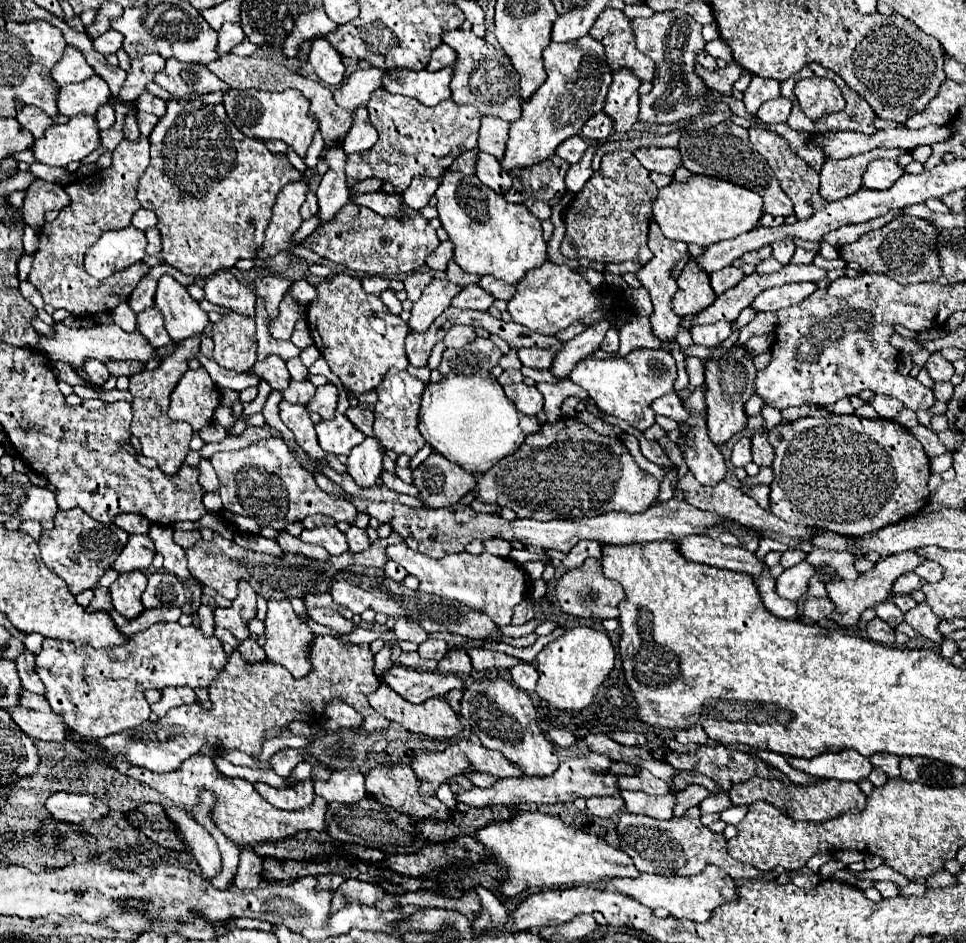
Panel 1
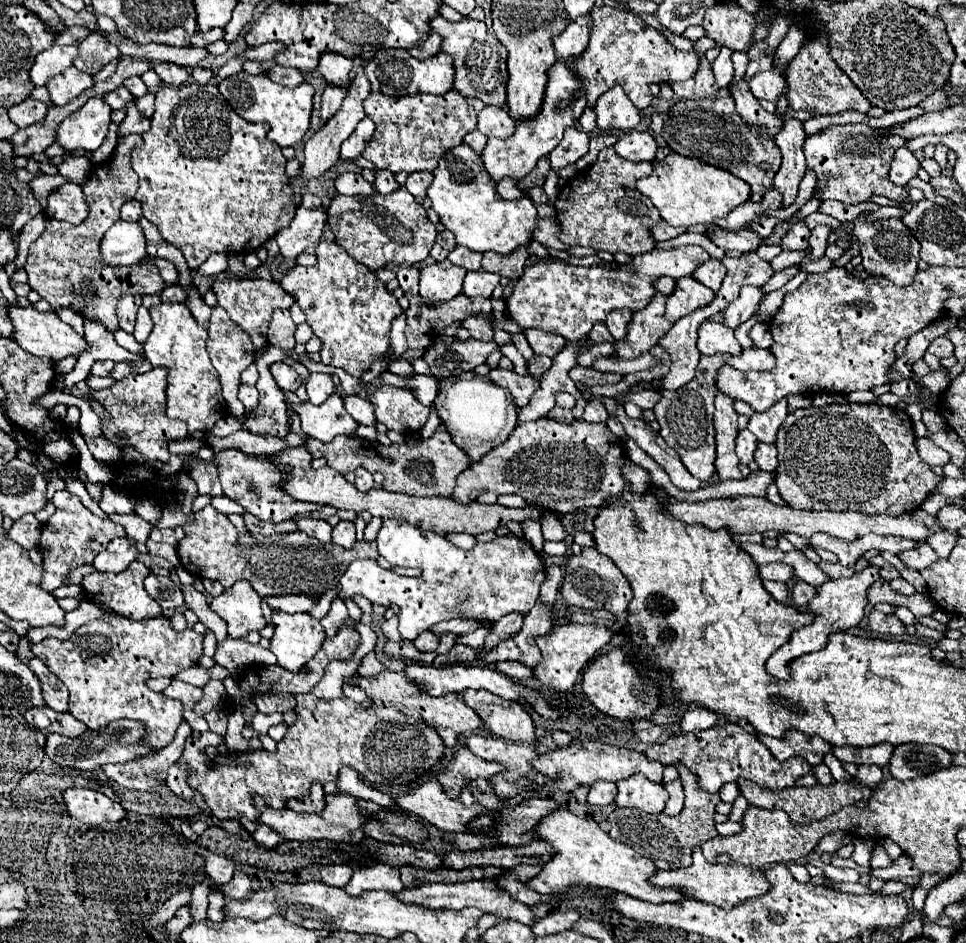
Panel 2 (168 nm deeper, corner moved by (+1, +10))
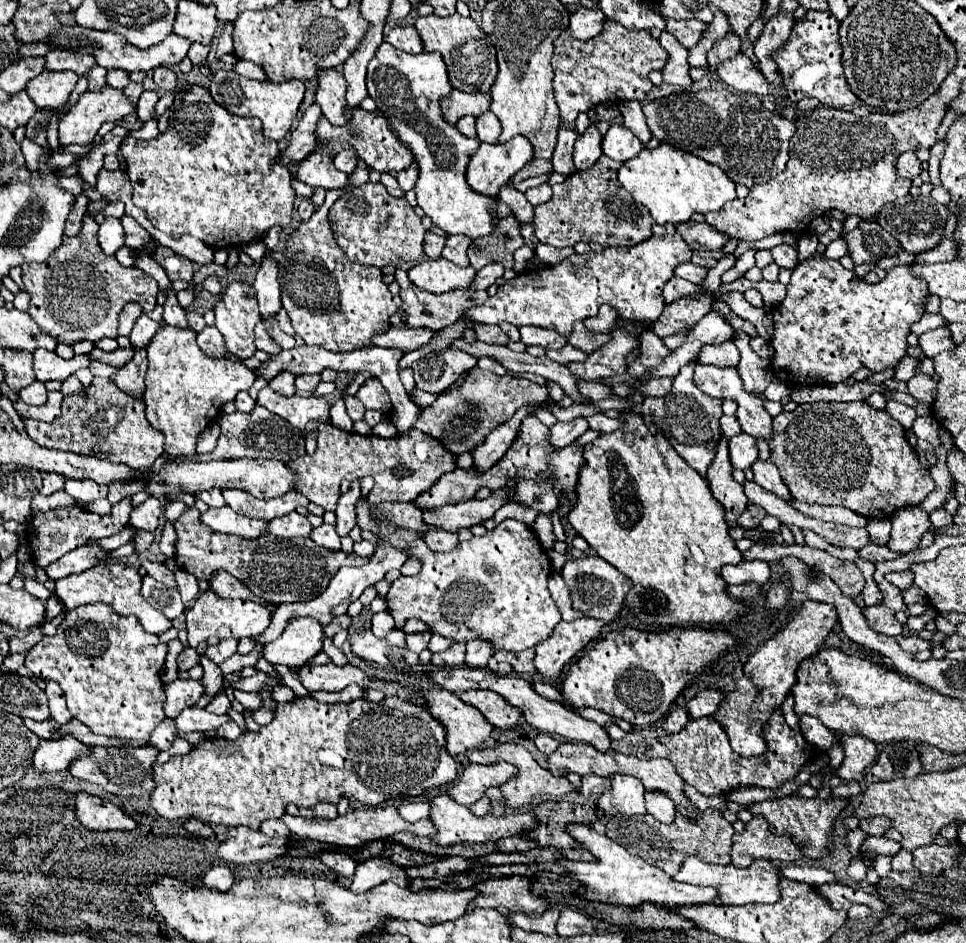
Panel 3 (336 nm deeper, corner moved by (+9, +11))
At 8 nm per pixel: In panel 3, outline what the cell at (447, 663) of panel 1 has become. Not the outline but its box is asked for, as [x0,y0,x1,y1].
[431,643,465,667]

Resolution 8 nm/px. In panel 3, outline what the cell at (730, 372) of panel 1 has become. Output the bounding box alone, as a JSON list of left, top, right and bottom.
[707,437,749,527]

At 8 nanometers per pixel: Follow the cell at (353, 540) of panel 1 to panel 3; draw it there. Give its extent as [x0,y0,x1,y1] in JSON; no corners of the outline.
[309,523,341,551]

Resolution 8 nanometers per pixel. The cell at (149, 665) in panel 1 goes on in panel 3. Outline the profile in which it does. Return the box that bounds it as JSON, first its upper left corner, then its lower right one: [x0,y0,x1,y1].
[25,603,167,739]

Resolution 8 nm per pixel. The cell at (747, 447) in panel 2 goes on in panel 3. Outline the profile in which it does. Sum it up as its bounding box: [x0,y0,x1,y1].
[729,435,757,469]

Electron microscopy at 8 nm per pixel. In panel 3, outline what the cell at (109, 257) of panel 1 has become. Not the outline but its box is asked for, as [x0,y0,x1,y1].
[99,217,125,255]

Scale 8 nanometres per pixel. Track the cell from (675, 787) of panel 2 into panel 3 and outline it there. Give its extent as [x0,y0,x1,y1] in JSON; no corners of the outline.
[645,791,675,823]

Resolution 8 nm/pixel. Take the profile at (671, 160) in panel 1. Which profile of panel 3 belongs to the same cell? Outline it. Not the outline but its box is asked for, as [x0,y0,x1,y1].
[601,123,643,163]

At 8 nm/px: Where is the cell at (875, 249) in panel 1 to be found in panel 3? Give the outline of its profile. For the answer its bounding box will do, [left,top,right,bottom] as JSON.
[843,221,901,265]

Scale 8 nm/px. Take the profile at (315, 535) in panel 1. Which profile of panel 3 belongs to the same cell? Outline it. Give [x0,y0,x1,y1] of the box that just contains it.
[265,513,311,537]

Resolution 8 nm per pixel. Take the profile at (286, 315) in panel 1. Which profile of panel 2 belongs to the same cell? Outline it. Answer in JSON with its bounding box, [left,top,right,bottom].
[267,310,295,350]

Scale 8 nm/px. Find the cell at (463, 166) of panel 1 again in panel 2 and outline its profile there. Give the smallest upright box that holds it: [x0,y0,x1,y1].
[463,130,487,154]

